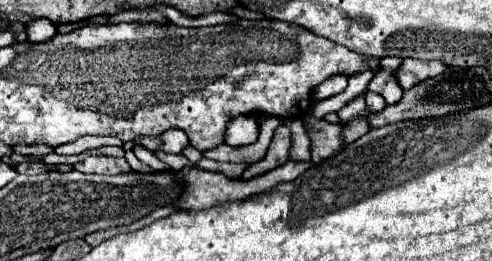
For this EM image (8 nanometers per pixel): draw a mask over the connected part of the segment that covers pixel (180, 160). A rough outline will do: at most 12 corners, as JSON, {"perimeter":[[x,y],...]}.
{"perimeter":[[163,151],[155,155],[173,171],[191,165],[185,155],[171,155]]}

